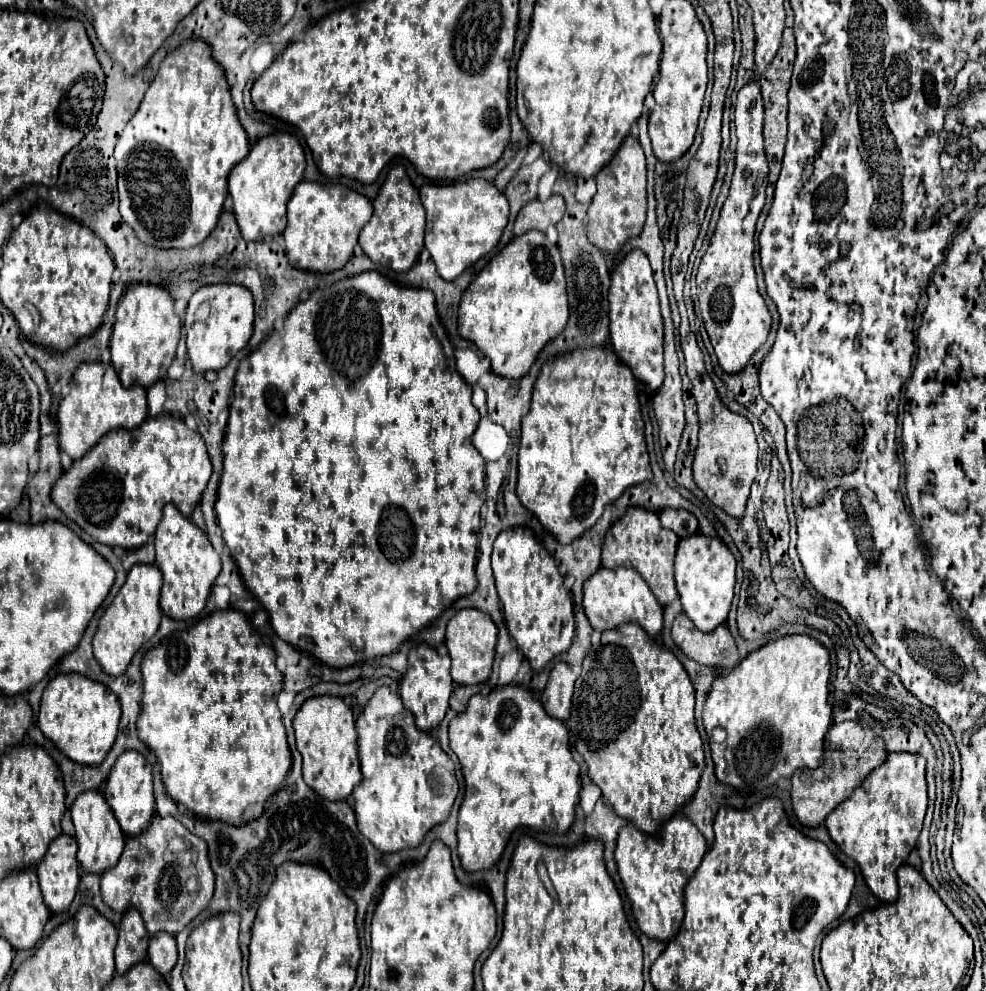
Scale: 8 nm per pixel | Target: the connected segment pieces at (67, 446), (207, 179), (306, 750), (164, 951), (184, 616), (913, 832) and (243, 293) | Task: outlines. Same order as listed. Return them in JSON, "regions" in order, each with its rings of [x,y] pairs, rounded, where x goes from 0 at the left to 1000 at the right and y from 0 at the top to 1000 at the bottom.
{"regions":[[[[92,365],[82,367],[72,383],[70,398],[62,404],[56,426],[60,452],[72,460],[72,464],[82,464],[109,436],[117,432],[139,432],[149,422],[147,392],[135,387],[125,392],[115,369]]],[[[192,40],[169,57],[137,117],[127,127],[117,161],[121,174],[123,218],[137,232],[143,244],[159,250],[192,250],[206,244],[218,230],[230,200],[232,172],[253,155],[251,133],[246,131],[228,73],[212,57],[206,40]]],[[[344,702],[313,704],[297,727],[301,755],[307,763],[307,787],[330,807],[352,807],[366,789],[364,763],[360,757],[362,741],[356,714]]],[[[161,940],[151,951],[151,971],[159,977],[161,983],[171,983],[180,971],[180,953],[177,945],[169,940]]],[[[175,509],[167,511],[165,523],[157,537],[157,571],[165,577],[163,614],[175,626],[192,626],[200,622],[212,603],[214,591],[224,577],[224,563],[216,555],[208,537],[202,535],[192,523],[188,523]]],[[[910,759],[902,761],[900,767],[875,787],[865,803],[839,823],[837,834],[843,848],[871,872],[883,900],[896,910],[908,910],[910,876],[920,870],[924,858],[930,852],[938,817],[938,765],[926,763],[922,759]]],[[[212,287],[202,291],[192,303],[186,331],[196,375],[222,375],[244,351],[248,351],[257,337],[257,299],[253,299],[251,291],[234,287]]]]}

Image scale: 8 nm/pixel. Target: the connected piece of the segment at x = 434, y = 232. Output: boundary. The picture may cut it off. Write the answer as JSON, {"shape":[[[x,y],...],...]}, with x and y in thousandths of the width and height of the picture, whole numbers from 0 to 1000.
{"shape":[[[476,180],[459,186],[429,186],[425,196],[433,212],[431,250],[451,283],[461,283],[472,270],[506,246],[516,222],[516,206],[502,186],[490,180]]]}

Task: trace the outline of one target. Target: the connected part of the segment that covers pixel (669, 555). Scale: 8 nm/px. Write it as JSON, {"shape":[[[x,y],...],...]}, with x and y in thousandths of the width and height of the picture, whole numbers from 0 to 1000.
{"shape":[[[640,511],[636,513],[634,521],[628,523],[618,533],[614,541],[612,573],[626,573],[626,571],[644,573],[652,581],[652,585],[658,589],[666,605],[672,612],[676,612],[687,603],[687,593],[685,593],[685,583],[683,583],[683,565],[685,565],[687,547],[689,547],[689,541],[685,537],[670,533],[668,521],[664,517]]]}

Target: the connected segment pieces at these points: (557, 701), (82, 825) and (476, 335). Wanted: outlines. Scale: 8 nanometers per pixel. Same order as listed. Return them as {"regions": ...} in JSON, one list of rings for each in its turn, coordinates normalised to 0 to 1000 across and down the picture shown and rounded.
{"regions":[[[[573,668],[563,670],[557,680],[557,688],[549,700],[551,714],[553,714],[553,718],[557,718],[557,723],[567,725],[567,727],[577,725],[581,690],[583,690],[583,680],[579,678],[577,670],[573,670]]],[[[90,797],[90,799],[84,799],[82,803],[78,803],[78,807],[72,813],[72,825],[74,825],[76,838],[78,838],[76,840],[76,846],[80,852],[78,868],[84,876],[84,880],[104,882],[106,878],[115,876],[121,870],[121,864],[125,860],[127,842],[123,840],[119,825],[115,823],[111,811],[106,811],[106,805],[102,803],[102,799]]],[[[537,232],[530,238],[522,238],[486,274],[486,279],[476,287],[466,305],[466,337],[472,343],[478,343],[498,363],[498,373],[502,377],[520,383],[528,383],[537,375],[547,355],[573,333],[575,321],[577,321],[575,287],[567,250],[565,246],[559,246],[547,232]]]]}

